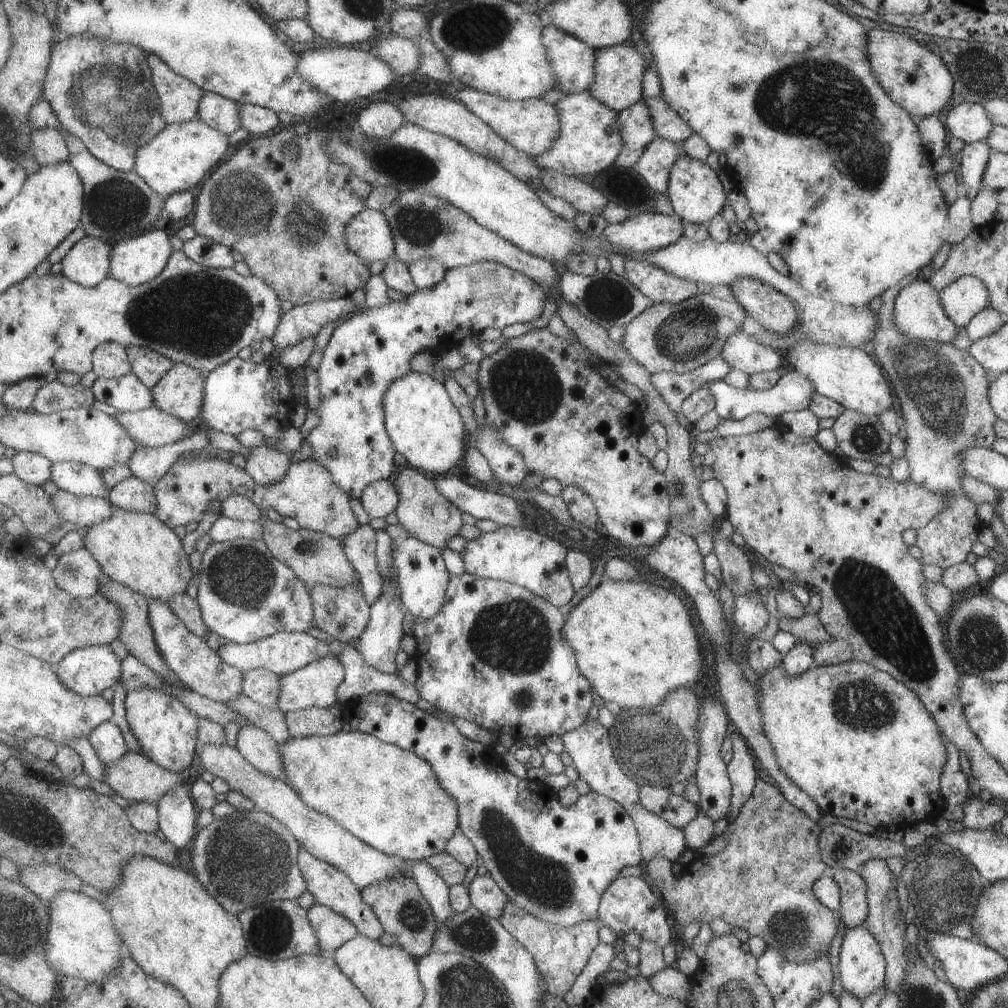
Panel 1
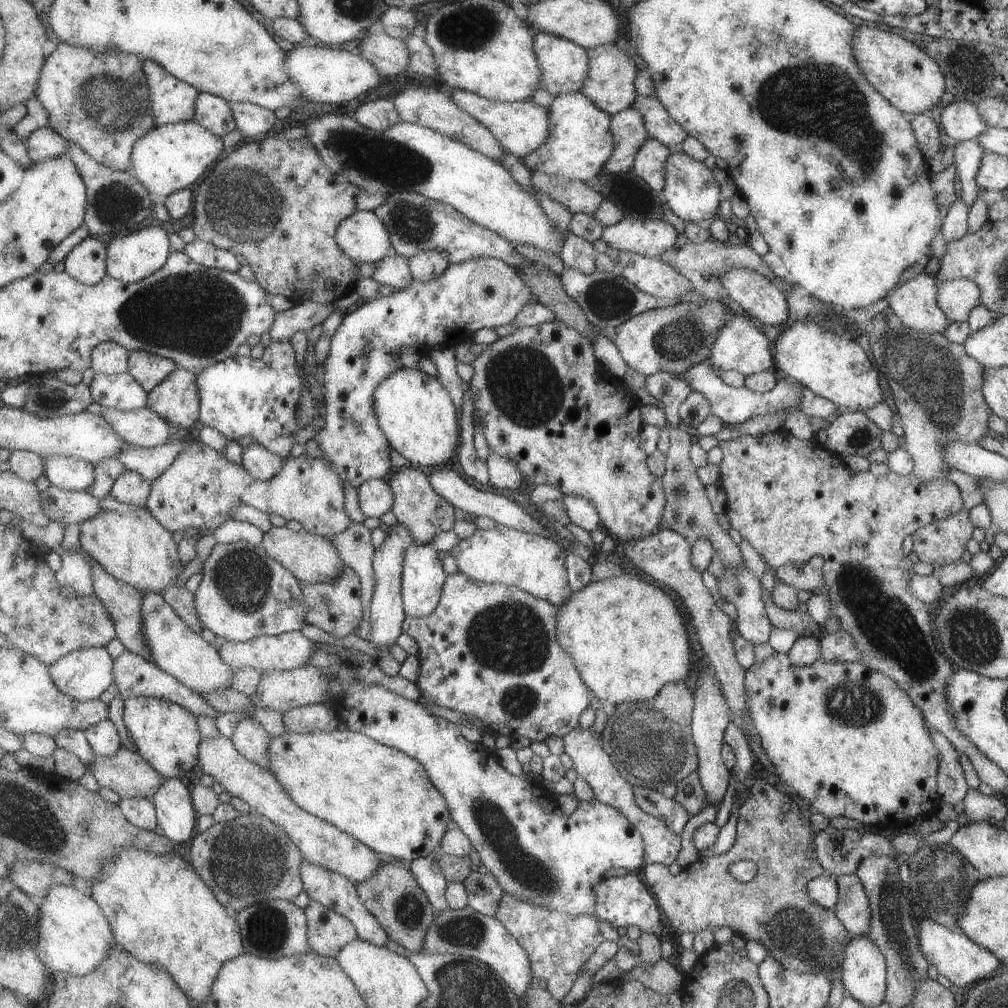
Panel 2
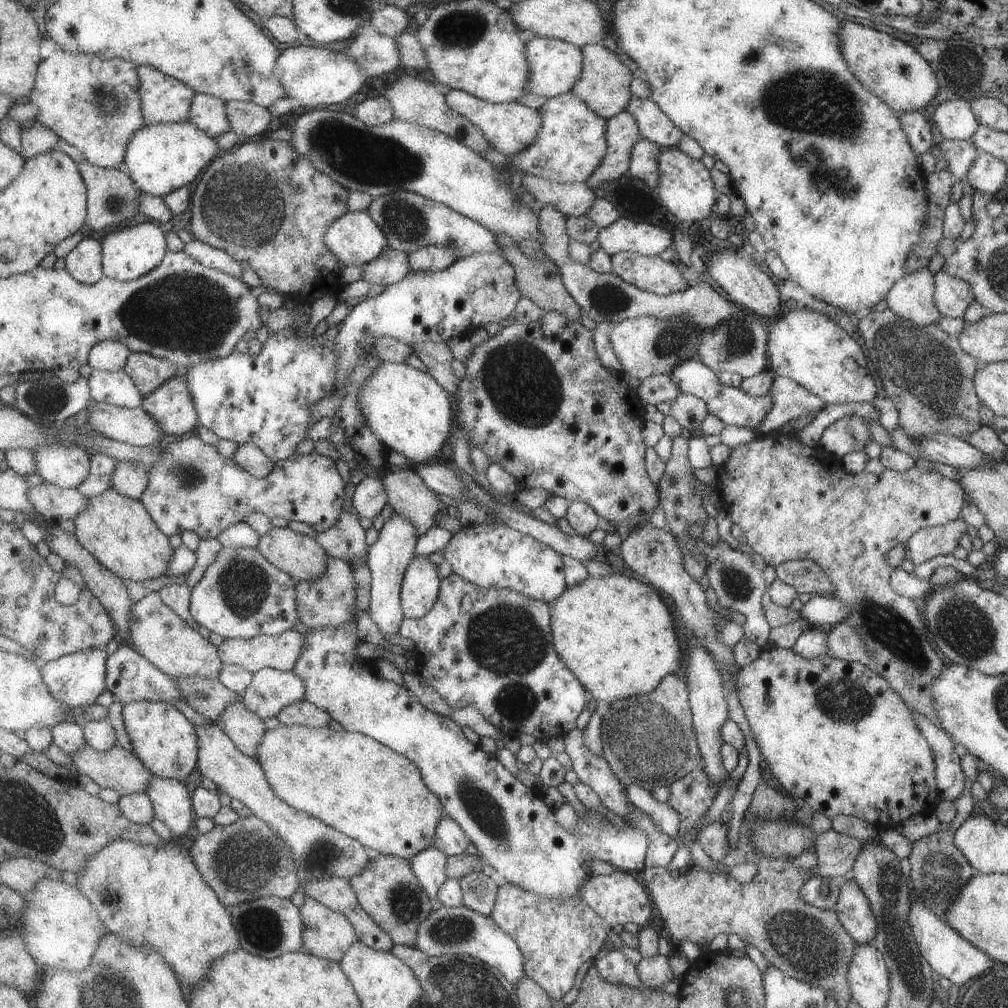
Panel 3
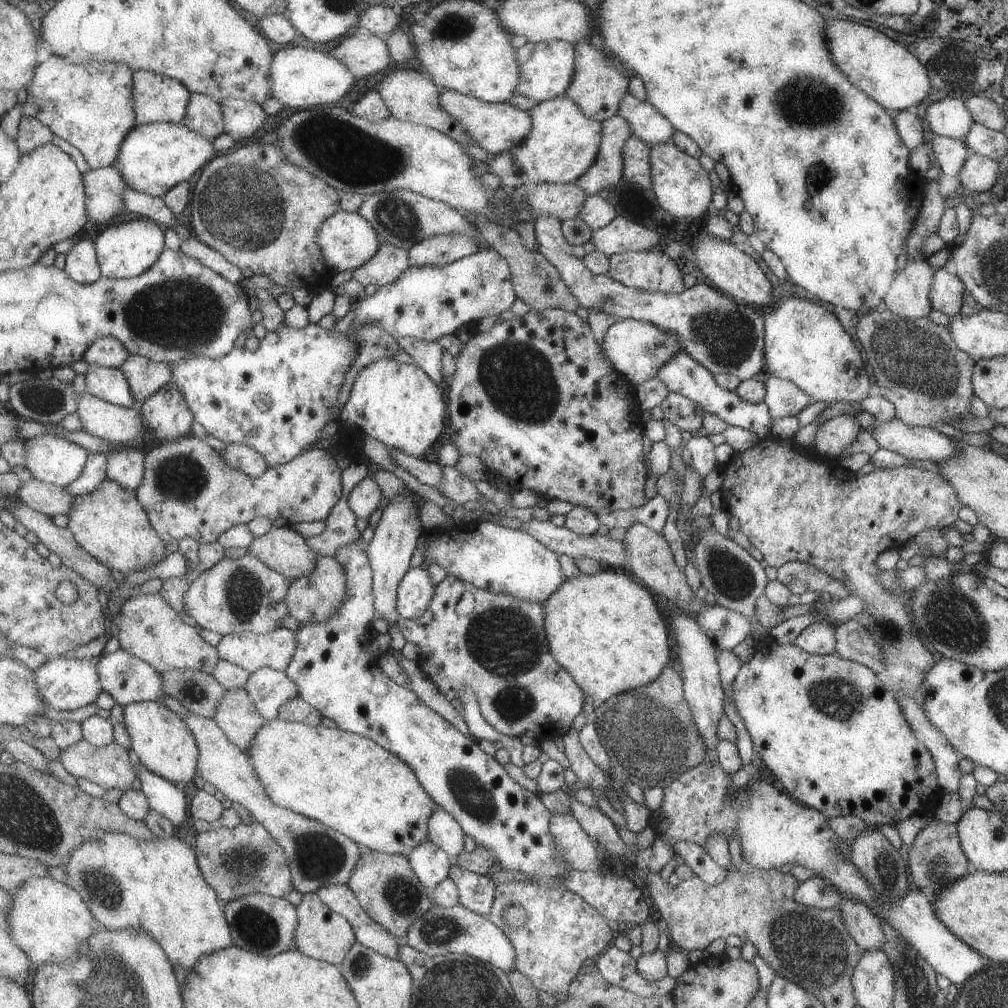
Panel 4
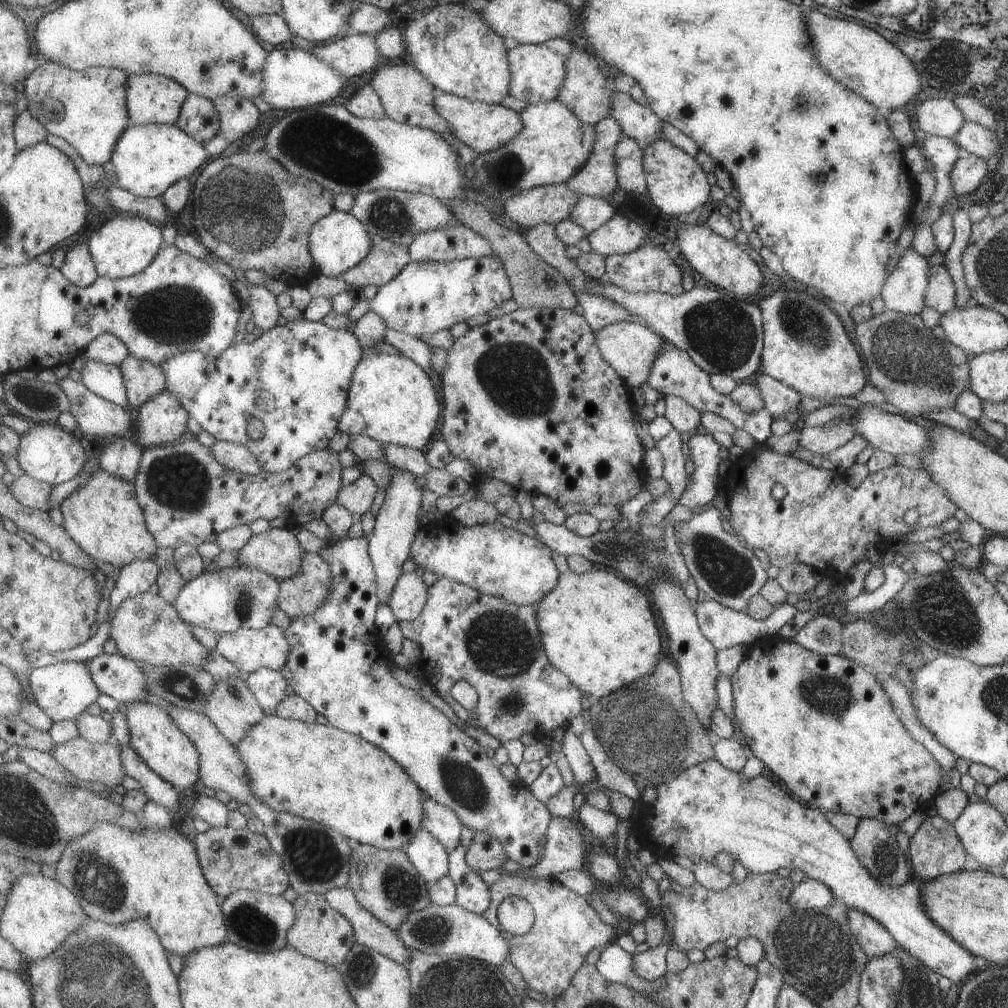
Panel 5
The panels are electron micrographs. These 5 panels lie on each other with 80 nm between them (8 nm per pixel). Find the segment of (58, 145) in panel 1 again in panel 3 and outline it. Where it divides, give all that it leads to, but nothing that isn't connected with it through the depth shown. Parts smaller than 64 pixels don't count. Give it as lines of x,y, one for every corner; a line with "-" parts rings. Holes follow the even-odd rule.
35,121
31,126
21,130
21,150
20,153
30,159
37,154
57,149
60,136
43,123

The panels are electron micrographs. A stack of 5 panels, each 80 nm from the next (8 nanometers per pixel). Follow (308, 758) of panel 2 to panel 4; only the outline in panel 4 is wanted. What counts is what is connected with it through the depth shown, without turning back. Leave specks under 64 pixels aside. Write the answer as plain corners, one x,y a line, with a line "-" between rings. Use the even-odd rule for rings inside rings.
273,719
263,725
247,754
275,804
317,819
346,834
360,846
409,857
415,846
429,838
430,816
439,806
423,788
416,772
399,755
370,738
339,727

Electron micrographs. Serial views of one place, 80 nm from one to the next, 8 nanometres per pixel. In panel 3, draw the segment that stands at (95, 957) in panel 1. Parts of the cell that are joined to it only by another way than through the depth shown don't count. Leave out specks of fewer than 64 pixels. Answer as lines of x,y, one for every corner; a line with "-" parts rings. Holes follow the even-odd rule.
43,879
39,881
31,894
25,895
28,903
24,910
22,928
24,941
31,956
43,967
55,967
66,971
81,972
91,964
99,941
107,934
107,927
100,919
99,911
94,904
82,893
77,885
57,879

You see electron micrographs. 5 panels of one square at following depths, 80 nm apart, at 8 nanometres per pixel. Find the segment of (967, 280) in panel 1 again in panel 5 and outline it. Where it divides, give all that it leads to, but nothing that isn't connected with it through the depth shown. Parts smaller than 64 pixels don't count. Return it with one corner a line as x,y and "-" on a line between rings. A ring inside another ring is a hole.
932,265
927,272
924,306
943,314
955,307
954,284
943,265

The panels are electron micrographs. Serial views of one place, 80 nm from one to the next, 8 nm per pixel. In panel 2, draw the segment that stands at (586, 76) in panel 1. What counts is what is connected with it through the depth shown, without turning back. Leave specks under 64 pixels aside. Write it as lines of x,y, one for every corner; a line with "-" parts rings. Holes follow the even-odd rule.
534,34
541,86
551,96
578,91
589,70
587,50
557,35

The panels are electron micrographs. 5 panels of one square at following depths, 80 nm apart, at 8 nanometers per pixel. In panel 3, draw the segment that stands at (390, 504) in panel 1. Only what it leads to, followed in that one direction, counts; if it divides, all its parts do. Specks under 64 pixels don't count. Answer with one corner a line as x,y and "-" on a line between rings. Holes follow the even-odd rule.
367,476
355,486
352,504
360,516
375,518
387,502
388,494
381,477

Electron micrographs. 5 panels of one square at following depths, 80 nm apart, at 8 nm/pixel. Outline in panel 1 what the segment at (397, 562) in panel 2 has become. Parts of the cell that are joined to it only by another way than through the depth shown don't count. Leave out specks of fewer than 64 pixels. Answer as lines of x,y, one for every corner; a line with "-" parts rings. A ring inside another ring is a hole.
393,562
394,577
384,580
381,596
371,605
371,616
368,627
359,637
359,649
365,660
371,665
387,674
395,674
398,672
397,655
401,650
401,638
405,636
405,604
402,601
402,588
398,580
398,570

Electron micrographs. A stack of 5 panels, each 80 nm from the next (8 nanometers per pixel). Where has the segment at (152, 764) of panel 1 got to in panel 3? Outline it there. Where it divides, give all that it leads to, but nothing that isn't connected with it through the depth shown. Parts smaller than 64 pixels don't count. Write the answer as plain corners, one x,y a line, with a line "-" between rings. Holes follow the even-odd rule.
87,743
82,749
71,755
72,765
79,775
87,775
98,786
115,790
120,796
131,793
145,793
151,777
154,774
143,764
143,761
133,751
124,749
120,744
115,745
111,750
100,751

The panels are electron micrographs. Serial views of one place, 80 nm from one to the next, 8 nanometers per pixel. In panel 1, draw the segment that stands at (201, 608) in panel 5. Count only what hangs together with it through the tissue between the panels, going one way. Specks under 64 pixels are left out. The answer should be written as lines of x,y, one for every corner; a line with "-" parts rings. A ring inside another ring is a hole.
264,539
214,542
201,556
197,598
211,632
236,643
250,643
279,631
303,631
317,624
314,601
299,575
270,551

